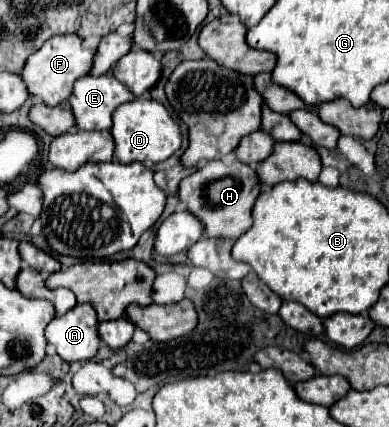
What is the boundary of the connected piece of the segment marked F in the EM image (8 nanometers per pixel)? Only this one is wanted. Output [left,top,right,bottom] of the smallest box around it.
[21,34,95,106]

